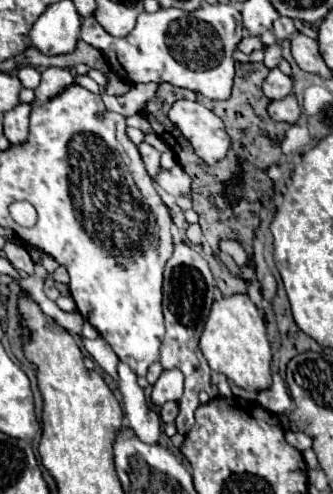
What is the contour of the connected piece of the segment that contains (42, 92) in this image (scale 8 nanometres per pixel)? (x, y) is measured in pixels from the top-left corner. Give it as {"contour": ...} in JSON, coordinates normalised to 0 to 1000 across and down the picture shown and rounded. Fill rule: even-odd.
{"contour":[[[147,136],[129,140],[123,148],[123,168],[105,180],[105,196],[117,209],[147,204],[153,196],[165,196],[171,188],[183,188],[195,176],[207,176],[219,168],[219,156],[207,144],[177,140],[177,136]]]}

